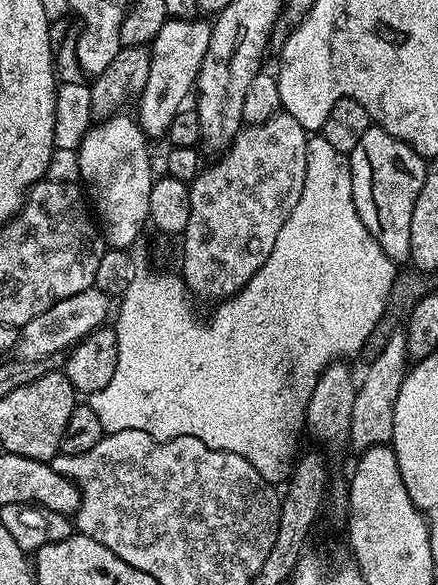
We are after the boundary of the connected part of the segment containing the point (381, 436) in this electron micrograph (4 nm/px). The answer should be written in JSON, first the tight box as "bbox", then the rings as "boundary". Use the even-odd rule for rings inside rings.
{"bbox":[348,332,411,452],"boundary":[[[401,332],[393,334],[385,347],[376,351],[374,358],[377,359],[370,364],[365,379],[363,377],[360,379],[355,402],[351,408],[348,441],[353,442],[354,451],[357,452],[368,450],[371,446],[384,446],[392,439],[395,400],[399,396],[399,388],[407,373],[405,361],[410,361],[411,358],[406,335]]]}

